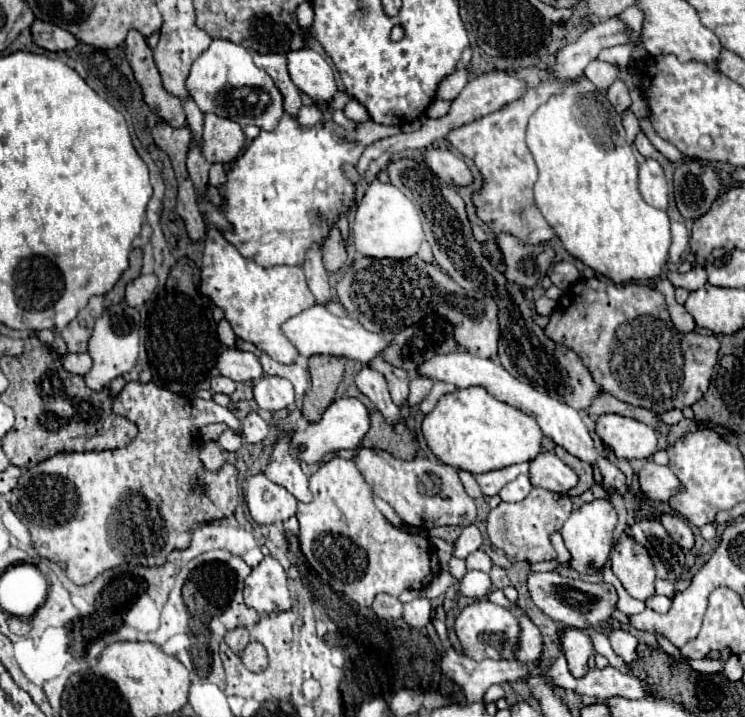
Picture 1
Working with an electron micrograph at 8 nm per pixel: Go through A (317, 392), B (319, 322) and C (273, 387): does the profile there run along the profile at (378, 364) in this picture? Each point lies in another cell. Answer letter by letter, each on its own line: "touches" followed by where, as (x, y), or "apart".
A: apart
B: touches (374, 357)
C: apart

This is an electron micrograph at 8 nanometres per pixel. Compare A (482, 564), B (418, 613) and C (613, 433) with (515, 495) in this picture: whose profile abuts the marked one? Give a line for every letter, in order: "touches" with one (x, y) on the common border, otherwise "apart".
A: apart
B: apart
C: apart

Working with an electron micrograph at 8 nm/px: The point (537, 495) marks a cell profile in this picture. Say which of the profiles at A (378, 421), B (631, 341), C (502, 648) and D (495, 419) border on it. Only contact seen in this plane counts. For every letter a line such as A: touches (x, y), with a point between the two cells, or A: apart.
A: apart
B: apart
C: apart
D: apart

